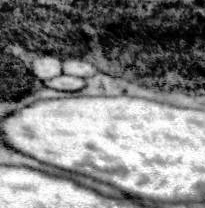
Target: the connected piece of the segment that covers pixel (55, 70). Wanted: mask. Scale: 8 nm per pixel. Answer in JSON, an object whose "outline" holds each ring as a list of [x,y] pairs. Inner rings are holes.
{"outline":[[[44,53],[44,55],[38,55],[38,57],[34,59],[32,71],[34,71],[34,75],[36,75],[40,81],[48,81],[48,79],[52,79],[52,77],[62,75],[62,61],[60,61],[58,55]]]}

